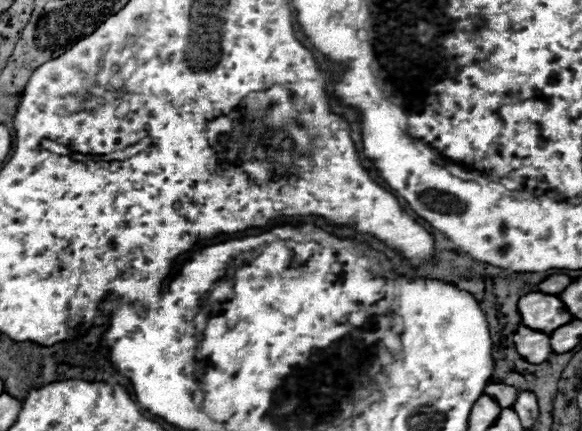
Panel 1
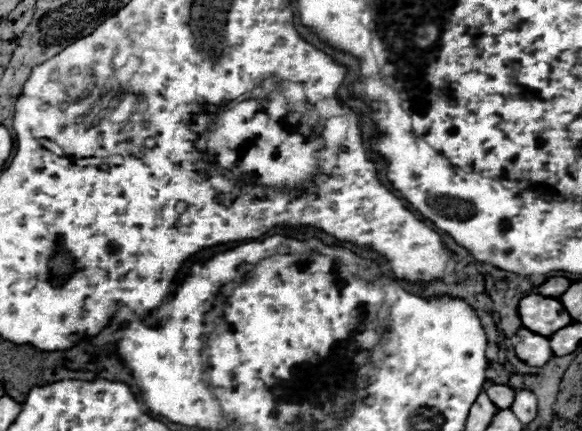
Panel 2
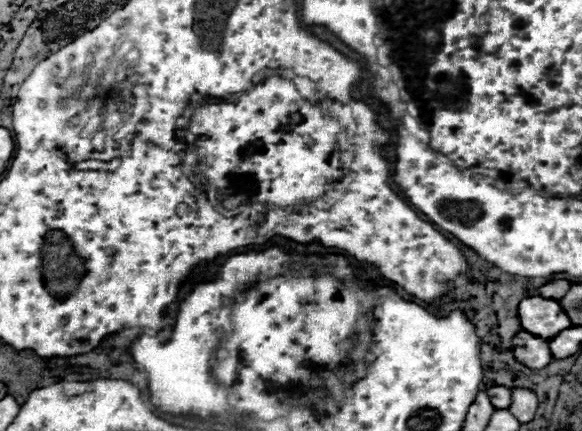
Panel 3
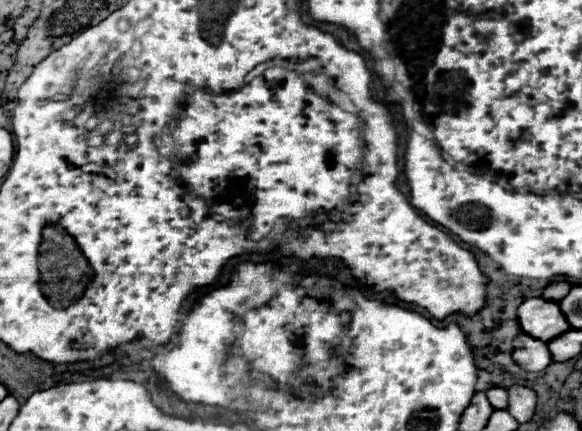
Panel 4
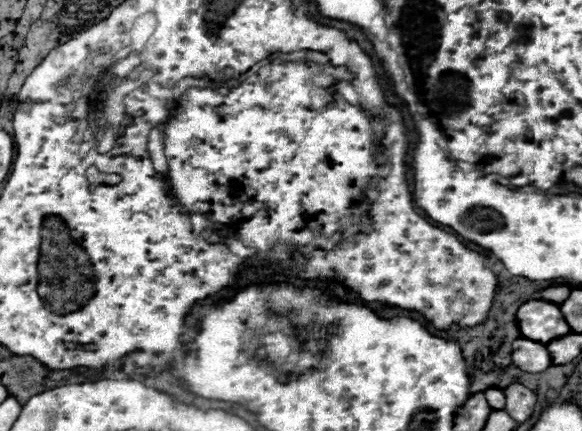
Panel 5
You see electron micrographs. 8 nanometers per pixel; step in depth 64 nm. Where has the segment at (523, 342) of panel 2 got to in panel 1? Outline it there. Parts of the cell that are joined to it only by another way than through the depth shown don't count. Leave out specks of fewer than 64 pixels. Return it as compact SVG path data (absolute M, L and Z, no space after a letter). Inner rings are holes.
M526 326L518 328L518 332L514 334L514 344L516 344L518 354L530 364L542 364L552 354L550 336L530 330Z

